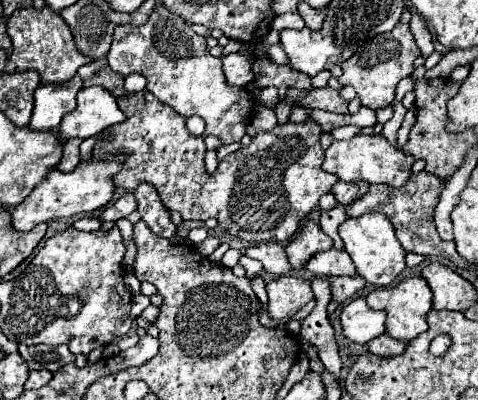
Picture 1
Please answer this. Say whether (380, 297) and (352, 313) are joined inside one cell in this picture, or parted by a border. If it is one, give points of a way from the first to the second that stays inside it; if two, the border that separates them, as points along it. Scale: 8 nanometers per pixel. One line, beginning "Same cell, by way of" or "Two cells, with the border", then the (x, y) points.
Two cells, with the border (366, 298), (366, 303), (369, 305), (369, 308), (378, 309), (386, 312), (386, 333)

